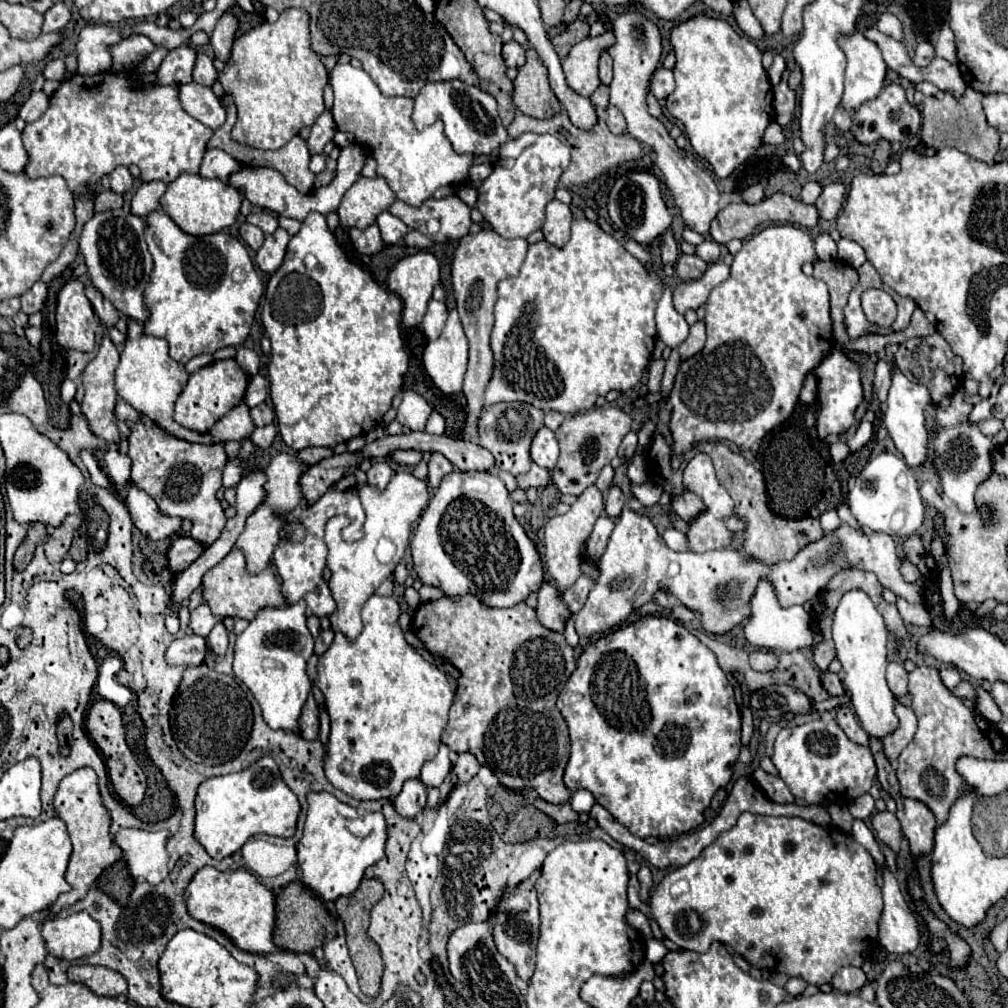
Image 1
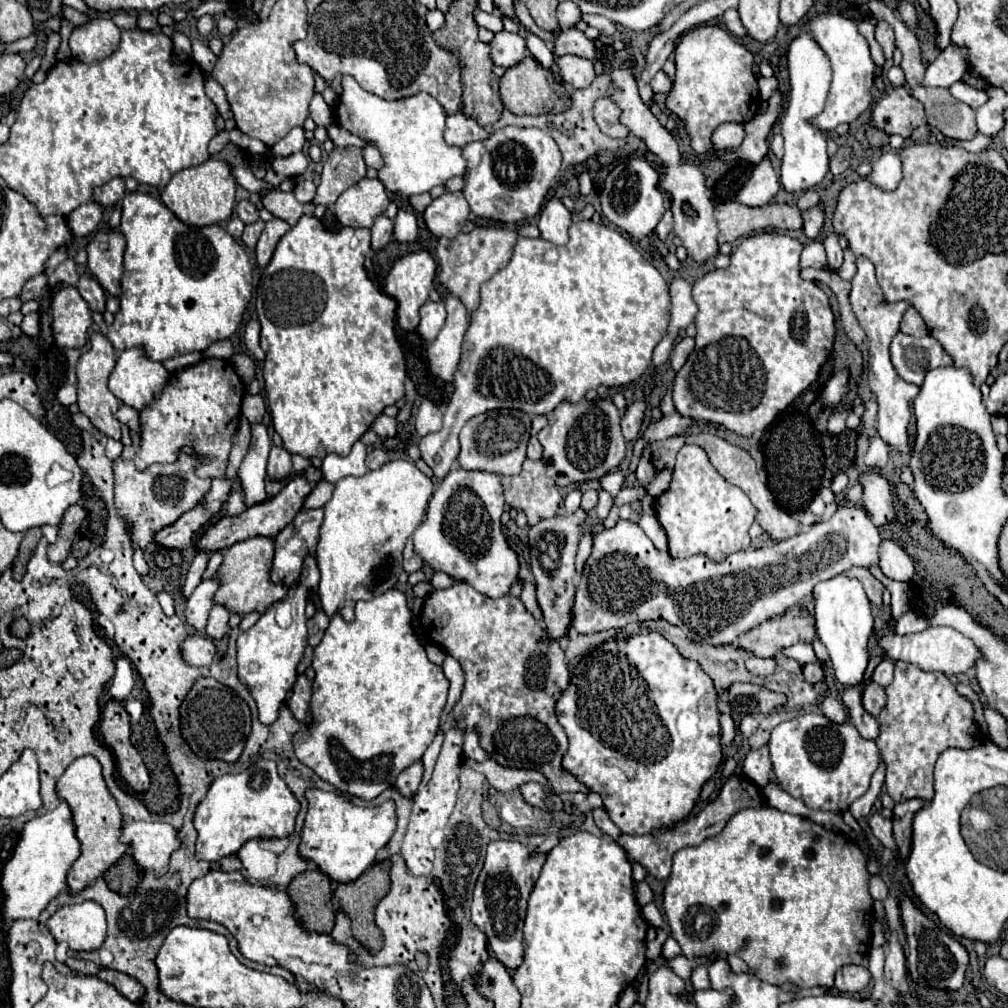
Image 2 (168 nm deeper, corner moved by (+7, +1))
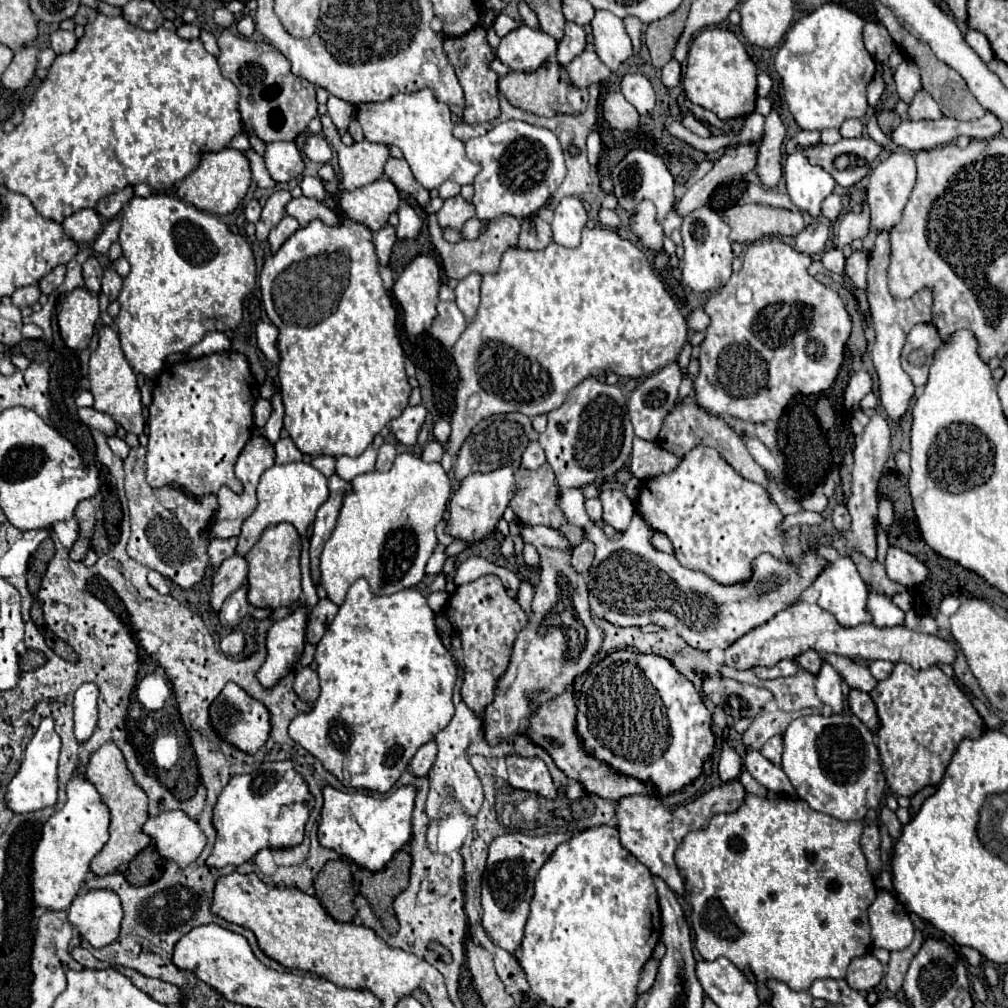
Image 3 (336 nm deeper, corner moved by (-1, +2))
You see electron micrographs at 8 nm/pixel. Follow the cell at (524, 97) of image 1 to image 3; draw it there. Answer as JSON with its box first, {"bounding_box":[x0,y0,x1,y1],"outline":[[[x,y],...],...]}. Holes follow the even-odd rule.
{"bounding_box":[498,61,576,117],"outline":[[[548,61],[534,73],[518,73],[510,71],[508,75],[498,79],[500,93],[518,109],[524,109],[534,115],[542,117],[554,117],[558,113],[574,113],[576,109],[570,105],[570,93],[574,91],[574,85],[568,79],[566,69],[560,63]]]}

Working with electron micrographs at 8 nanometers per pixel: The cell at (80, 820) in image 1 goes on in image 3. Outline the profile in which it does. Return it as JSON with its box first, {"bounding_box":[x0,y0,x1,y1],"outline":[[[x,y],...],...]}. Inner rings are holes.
{"bounding_box":[86,741,151,875],"outline":[[[108,741],[104,743],[88,761],[86,767],[86,779],[98,789],[104,803],[110,809],[110,841],[104,845],[104,849],[94,857],[90,869],[96,875],[108,875],[116,871],[120,865],[130,863],[144,847],[148,847],[151,838],[142,831],[142,825],[148,819],[148,795],[144,789],[132,779],[132,773],[128,771],[124,763],[122,751],[116,747],[116,743]]]}

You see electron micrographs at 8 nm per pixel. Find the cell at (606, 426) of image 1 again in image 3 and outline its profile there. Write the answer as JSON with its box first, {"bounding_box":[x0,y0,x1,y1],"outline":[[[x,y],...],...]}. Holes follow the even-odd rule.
{"bounding_box":[538,375,634,489],"outline":[[[590,375],[568,393],[558,409],[546,413],[546,417],[548,425],[546,431],[540,433],[538,443],[560,487],[580,489],[594,479],[612,479],[624,469],[632,451],[634,431],[628,419],[626,397],[618,385],[608,385]]]}

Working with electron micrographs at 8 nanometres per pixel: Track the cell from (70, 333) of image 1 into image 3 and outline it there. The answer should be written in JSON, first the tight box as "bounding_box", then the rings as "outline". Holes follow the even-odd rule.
{"bounding_box":[58,287,98,351],"outline":[[[84,287],[70,291],[58,309],[58,325],[64,343],[74,351],[86,349],[94,335],[98,315],[98,297]]]}

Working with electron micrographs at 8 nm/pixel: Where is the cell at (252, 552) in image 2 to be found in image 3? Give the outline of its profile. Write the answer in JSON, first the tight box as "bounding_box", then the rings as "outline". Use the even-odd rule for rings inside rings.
{"bounding_box":[246,523,302,607],"outline":[[[278,523],[268,527],[260,541],[246,553],[250,565],[248,571],[248,601],[256,607],[290,607],[302,595],[300,587],[300,545],[302,539],[290,523]]]}

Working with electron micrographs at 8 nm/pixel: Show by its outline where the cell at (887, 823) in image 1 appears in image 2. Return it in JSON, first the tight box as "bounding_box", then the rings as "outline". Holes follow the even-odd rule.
{"bounding_box":[868,812,896,850],"outline":[[[876,812],[876,814],[870,816],[868,824],[870,824],[872,834],[880,840],[880,844],[882,844],[884,848],[896,850],[896,842],[894,842],[894,838],[892,838],[892,820],[888,820],[888,818],[884,818],[884,816],[880,816],[880,814]]]}

